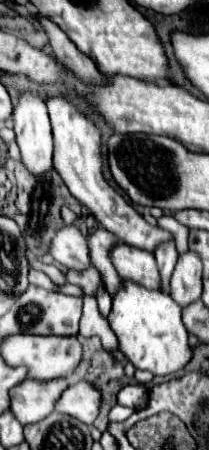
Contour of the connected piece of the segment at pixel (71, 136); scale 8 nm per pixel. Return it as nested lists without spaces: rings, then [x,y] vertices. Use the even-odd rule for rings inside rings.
[[[64,94],[48,98],[46,106],[48,106],[48,114],[50,114],[50,122],[52,122],[52,134],[54,134],[54,168],[58,168],[58,172],[62,174],[62,180],[66,182],[70,194],[96,216],[96,220],[102,224],[102,228],[106,228],[108,232],[118,236],[120,242],[126,242],[130,246],[138,246],[138,248],[148,250],[148,252],[154,252],[154,248],[160,242],[172,238],[172,234],[168,234],[166,230],[162,230],[158,226],[150,226],[122,198],[122,194],[116,192],[106,182],[104,172],[102,172],[100,128],[82,110],[78,110]]]

